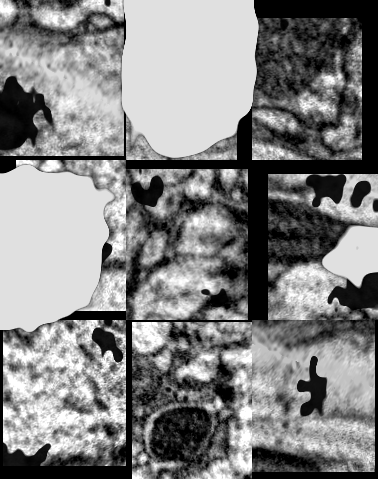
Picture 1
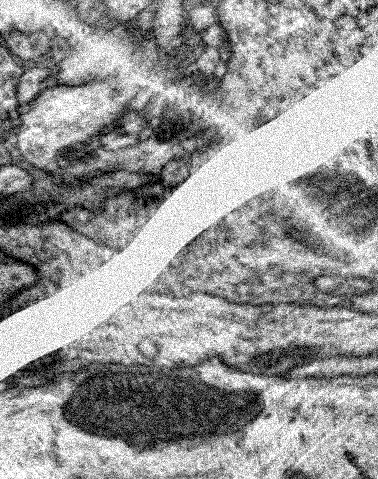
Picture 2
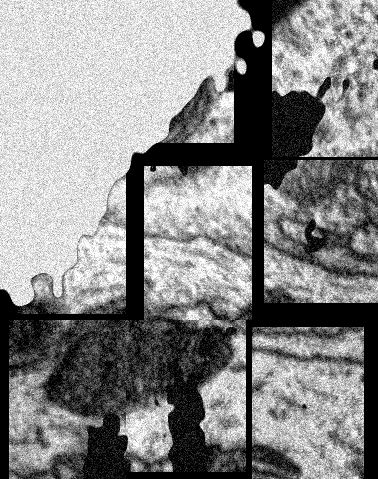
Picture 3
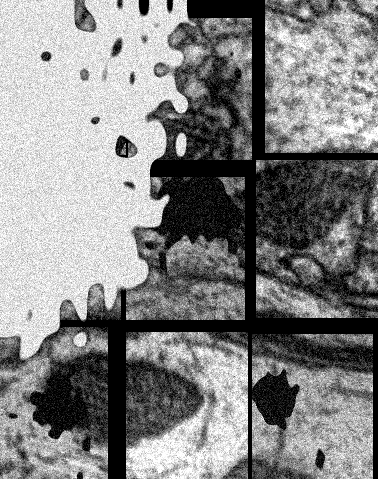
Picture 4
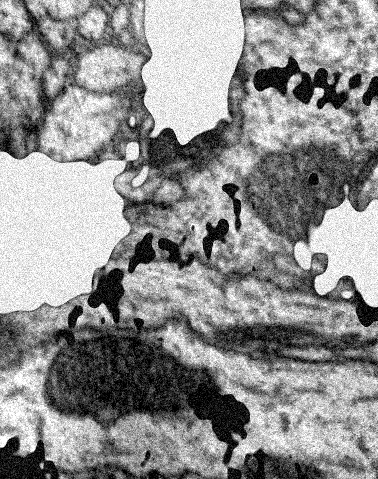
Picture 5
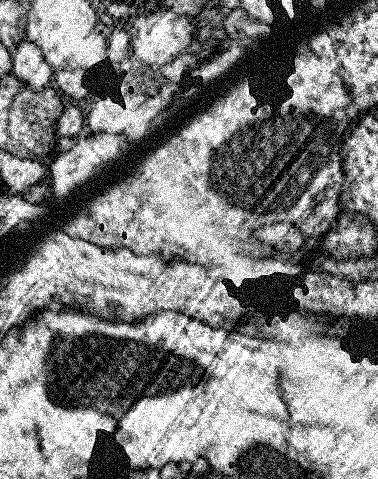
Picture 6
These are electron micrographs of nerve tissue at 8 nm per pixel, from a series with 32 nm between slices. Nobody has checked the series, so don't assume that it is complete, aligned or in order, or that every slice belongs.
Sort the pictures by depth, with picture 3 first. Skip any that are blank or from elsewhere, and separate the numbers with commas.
3, 2, 5, 1, 6, 4

